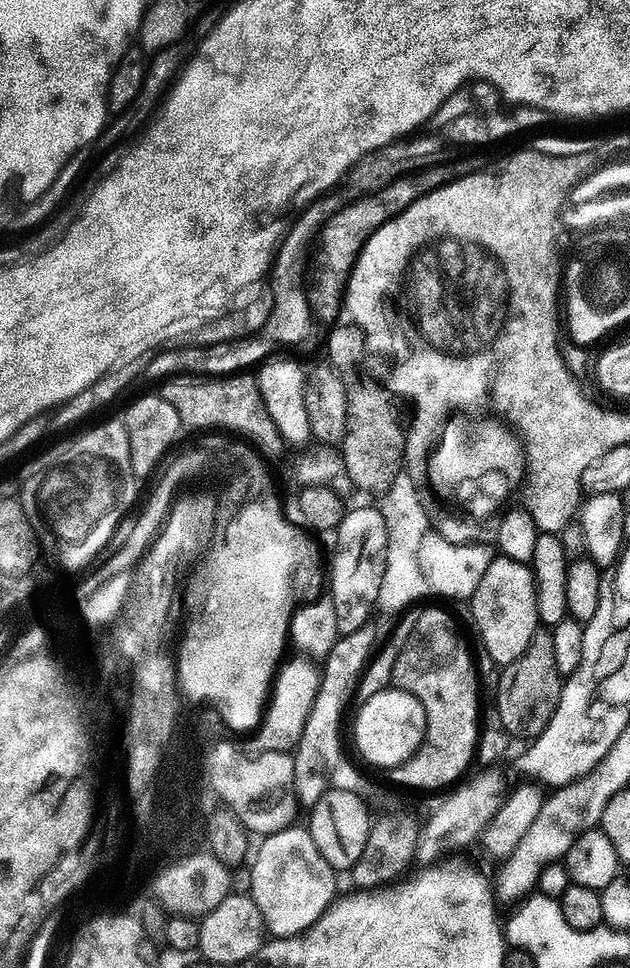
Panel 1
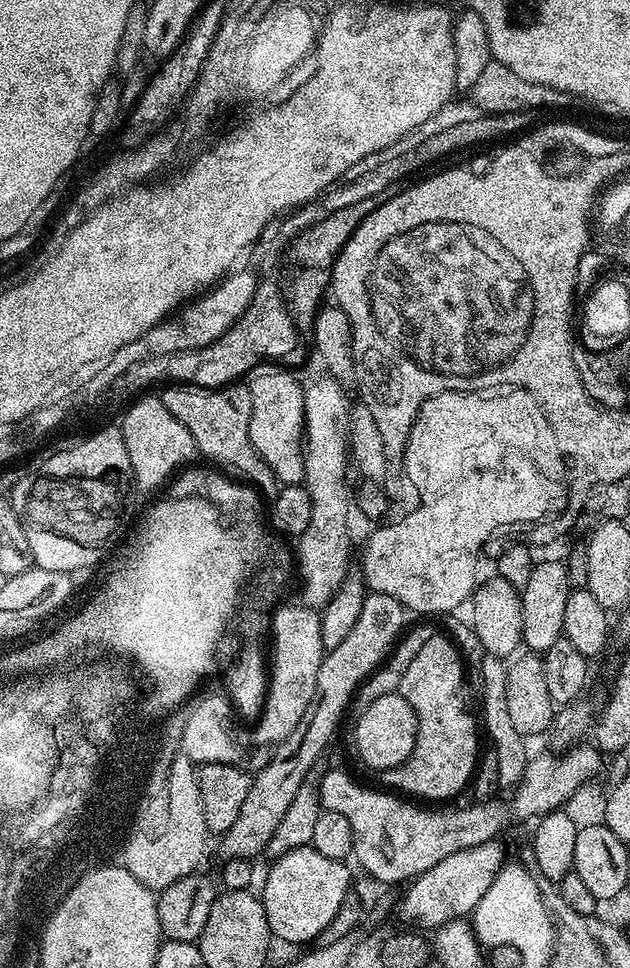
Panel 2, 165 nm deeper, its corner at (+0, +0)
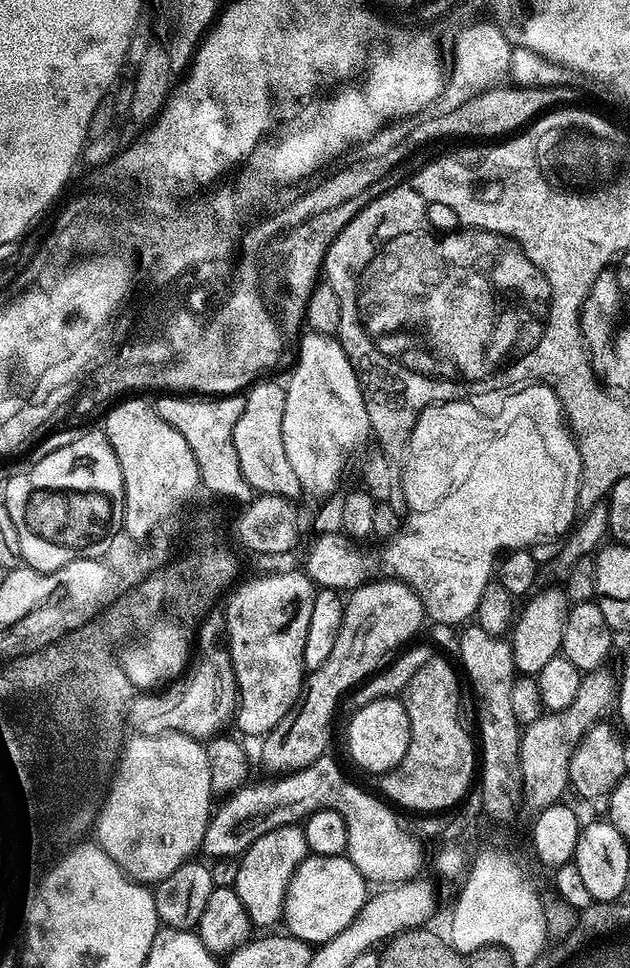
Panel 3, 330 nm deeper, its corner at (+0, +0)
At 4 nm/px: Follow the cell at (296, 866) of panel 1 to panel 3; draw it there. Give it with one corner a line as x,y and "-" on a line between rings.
309,854
298,866
288,887
284,903
283,923
288,924
291,935
311,946
332,940
356,921
370,895
369,881
364,879
358,866
343,856
317,856

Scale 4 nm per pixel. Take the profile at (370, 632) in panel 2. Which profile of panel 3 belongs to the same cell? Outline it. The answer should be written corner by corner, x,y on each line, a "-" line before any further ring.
387,579
376,580
373,584
364,582
351,589
352,597
347,597
342,626
330,658
323,668
307,677
302,699
287,723
263,737
264,764
273,768
273,773
296,772
325,756
332,740
332,719
344,692
351,693
369,676
375,676
405,645
417,639
416,631
426,624
419,593
403,580

